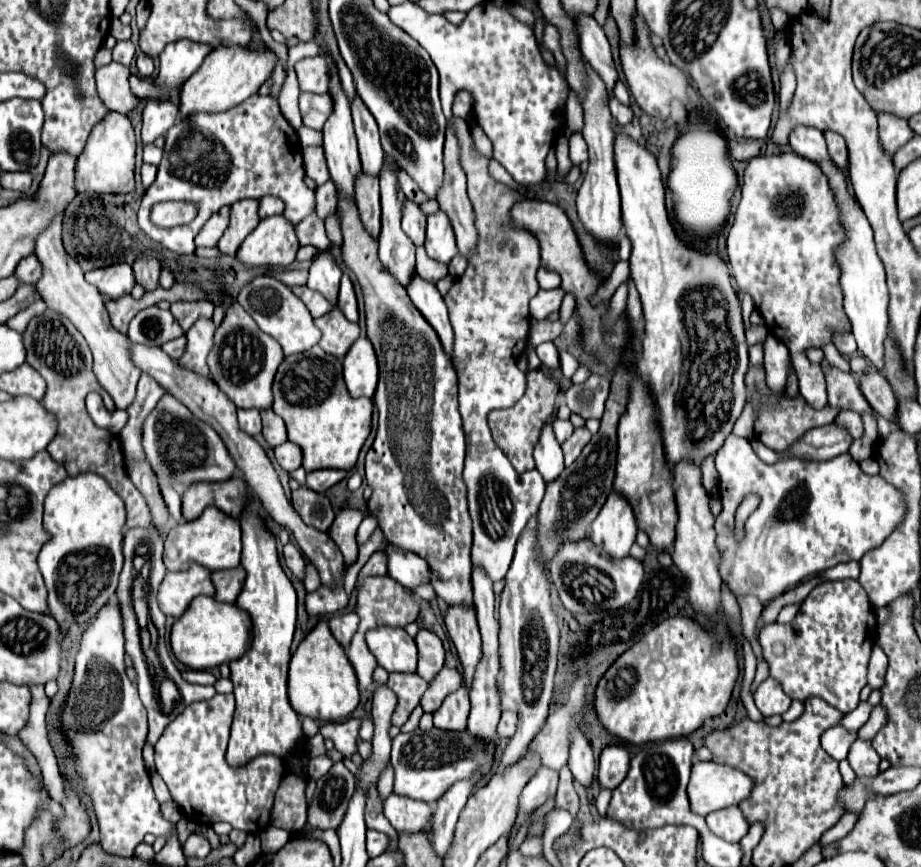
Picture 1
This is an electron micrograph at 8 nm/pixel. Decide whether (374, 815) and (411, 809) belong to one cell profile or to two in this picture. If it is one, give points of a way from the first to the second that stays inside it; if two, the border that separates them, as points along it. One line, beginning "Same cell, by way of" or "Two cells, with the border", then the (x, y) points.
Two cells, with the border (383, 799), (384, 816), (390, 821), (390, 824), (392, 824), (393, 829), (397, 830), (397, 833)

